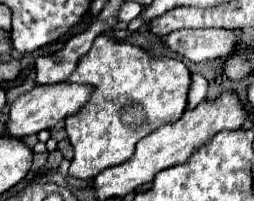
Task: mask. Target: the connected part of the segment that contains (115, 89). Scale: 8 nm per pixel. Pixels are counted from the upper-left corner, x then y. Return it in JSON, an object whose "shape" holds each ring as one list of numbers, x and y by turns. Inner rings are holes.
{"shape":[[99,35,93,41,93,47,89,49,89,53,79,59,77,69,69,75,69,81,83,81,85,85,93,87,91,91,93,95,89,97,89,101,73,117,65,119,65,131,75,149,69,175,91,181,103,169,127,161,133,155,137,141,141,141,145,135,153,133,165,123,173,123,183,117,187,107,187,93,191,87,191,73,179,59,169,59,169,57,153,59,143,49,131,43,123,43,123,41,115,41,111,37]]}

